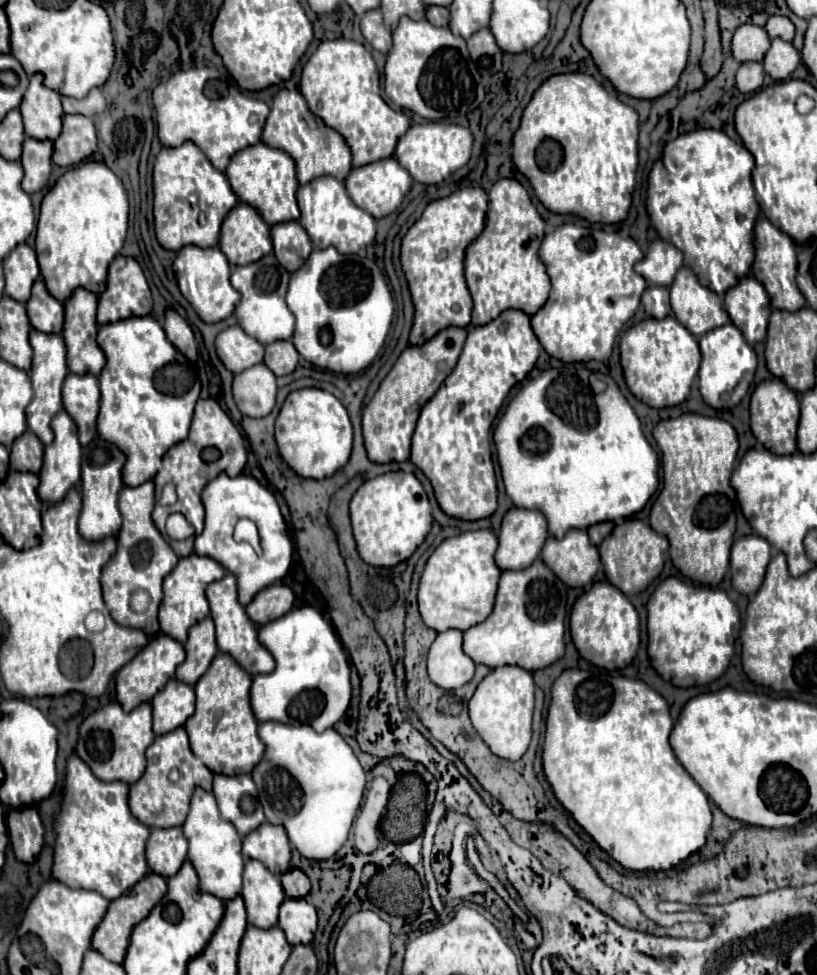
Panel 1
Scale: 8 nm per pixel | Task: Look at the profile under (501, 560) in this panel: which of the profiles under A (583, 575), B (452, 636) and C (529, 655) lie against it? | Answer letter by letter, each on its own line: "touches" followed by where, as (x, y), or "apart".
A: touches (543, 545)
B: apart
C: touches (521, 569)

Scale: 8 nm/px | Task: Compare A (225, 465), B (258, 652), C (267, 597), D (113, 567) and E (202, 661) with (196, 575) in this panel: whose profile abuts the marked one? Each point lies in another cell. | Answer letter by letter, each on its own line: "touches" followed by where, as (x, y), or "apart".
A: touches (186, 555)
B: touches (206, 588)
C: apart
D: touches (163, 594)
E: touches (193, 625)

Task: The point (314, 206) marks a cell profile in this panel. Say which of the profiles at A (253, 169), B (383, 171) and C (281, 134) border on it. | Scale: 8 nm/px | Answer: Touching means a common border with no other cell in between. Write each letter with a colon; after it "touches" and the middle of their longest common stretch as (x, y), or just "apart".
A: touches (297, 203)
B: touches (356, 203)
C: touches (319, 177)

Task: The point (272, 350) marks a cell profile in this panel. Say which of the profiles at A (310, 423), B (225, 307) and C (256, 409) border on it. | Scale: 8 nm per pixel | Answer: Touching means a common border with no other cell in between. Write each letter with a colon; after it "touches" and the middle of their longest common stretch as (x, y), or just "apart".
A: apart
B: apart
C: touches (269, 369)

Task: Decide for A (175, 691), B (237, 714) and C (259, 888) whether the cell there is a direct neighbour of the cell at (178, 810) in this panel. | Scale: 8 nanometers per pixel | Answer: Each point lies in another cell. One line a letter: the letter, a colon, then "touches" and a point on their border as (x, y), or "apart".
A: touches (169, 731)
B: touches (194, 754)
C: apart

